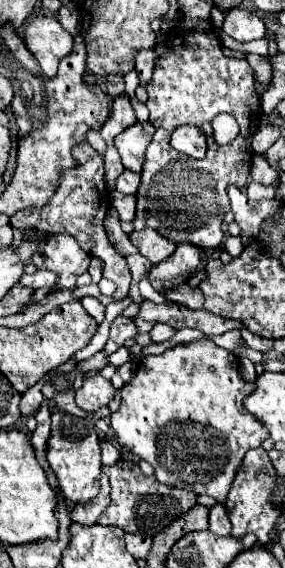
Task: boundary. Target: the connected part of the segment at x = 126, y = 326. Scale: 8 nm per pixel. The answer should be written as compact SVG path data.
M118 315L118 317L114 319L114 323L110 325L110 339L108 339L108 343L104 345L104 351L106 351L108 355L114 353L118 347L122 347L122 345L126 343L126 339L132 339L134 335L138 335L134 321L128 319L128 317L124 317L124 315Z

